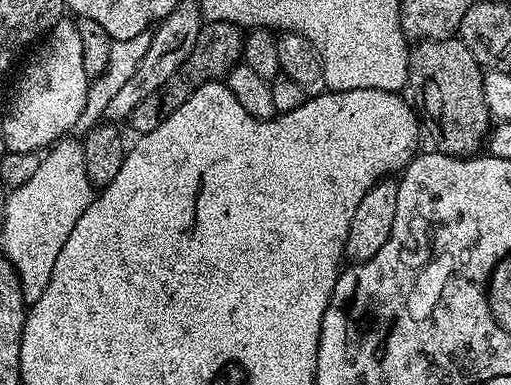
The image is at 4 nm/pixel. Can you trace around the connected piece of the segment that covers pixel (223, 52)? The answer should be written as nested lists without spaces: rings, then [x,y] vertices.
[[[206,22],[196,40],[196,48],[192,48],[192,56],[188,56],[188,60],[184,60],[184,64],[176,68],[172,80],[152,92],[152,96],[148,96],[146,100],[140,100],[140,104],[136,104],[136,108],[130,113],[128,125],[135,130],[133,133],[141,136],[160,128],[160,124],[168,120],[168,116],[172,116],[172,112],[176,112],[176,108],[180,108],[180,104],[184,104],[188,96],[196,92],[196,88],[225,79],[226,73],[243,61],[243,41],[243,27],[234,26],[231,22]]]

